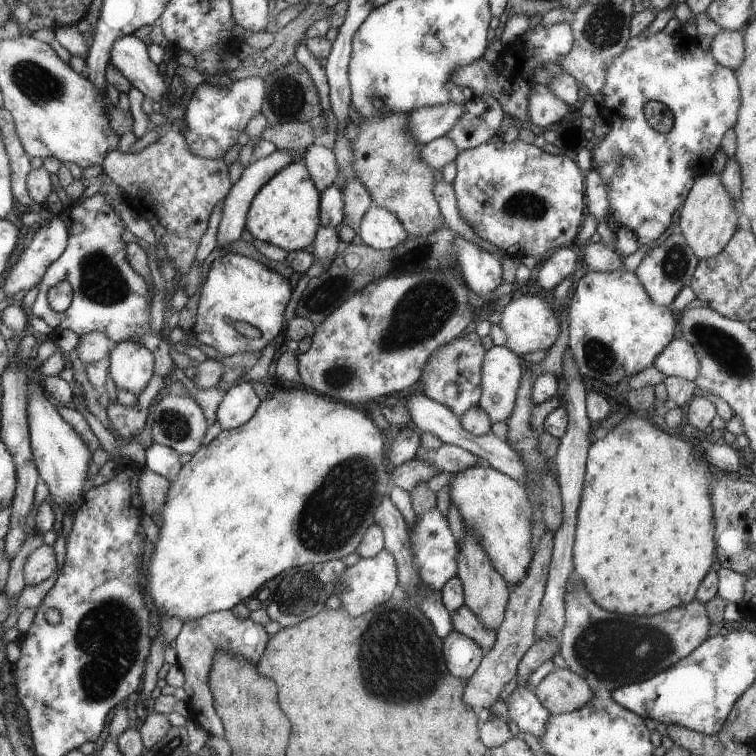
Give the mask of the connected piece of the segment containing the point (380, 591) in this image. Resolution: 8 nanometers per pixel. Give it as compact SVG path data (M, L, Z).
M383 549L373 557L359 558L355 564L351 564L345 569L340 580L336 582L334 593L350 615L359 616L387 601L398 584L399 575L396 573L396 560L392 554L389 554L389 551Z

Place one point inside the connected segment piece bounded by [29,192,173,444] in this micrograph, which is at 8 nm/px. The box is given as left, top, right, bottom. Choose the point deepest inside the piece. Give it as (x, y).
(108, 297)

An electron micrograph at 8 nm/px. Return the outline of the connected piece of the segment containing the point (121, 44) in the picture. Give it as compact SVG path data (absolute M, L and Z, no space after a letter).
M131 33L118 37L112 43L108 64L143 97L159 102L163 93L167 92L167 86L163 83L165 76L160 74L157 66L147 62L147 45Z

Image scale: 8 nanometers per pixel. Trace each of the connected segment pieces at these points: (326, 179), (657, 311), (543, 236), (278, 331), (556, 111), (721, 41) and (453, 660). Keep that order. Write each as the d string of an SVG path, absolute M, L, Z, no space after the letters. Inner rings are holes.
M310 145L302 155L301 162L307 166L317 191L325 191L336 180L338 170L331 149Z
M625 269L585 272L574 283L574 288L564 306L567 310L567 326L569 326L567 344L569 350L573 352L577 370L585 378L610 385L625 381L651 366L669 344L675 326L675 318L671 310L653 302L635 272Z
M519 139L505 143L501 140L495 142L485 142L473 149L459 151L454 159L457 173L452 182L456 206L460 218L465 220L467 225L473 228L476 236L482 240L495 245L502 251L503 255L520 257L539 257L551 248L559 249L560 247L570 246L577 233L580 232L581 220L583 220L583 176L581 170L575 166L575 160L569 160L569 153L564 155L551 155L532 144L523 143Z
M231 253L215 258L208 269L207 278L201 284L199 292L195 323L190 331L197 342L211 346L215 352L219 352L219 356L226 357L243 352L257 352L283 333L283 313L293 291L294 279L288 282L288 278L272 272L263 264ZM233 322L250 324L261 336L241 336L233 328Z
M537 83L529 97L529 122L535 126L548 126L561 120L571 106L551 94L547 86Z
M718 31L711 40L708 51L721 66L735 70L744 59L744 42L739 32Z
M452 630L443 639L444 660L455 678L465 681L475 672L484 651L471 638Z

